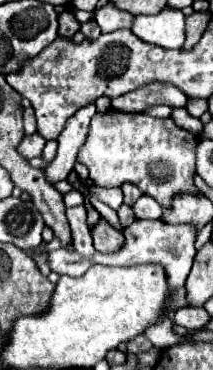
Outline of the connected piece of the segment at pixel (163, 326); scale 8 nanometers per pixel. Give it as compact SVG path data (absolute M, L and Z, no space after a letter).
M164 314L158 318L156 324L148 326L142 336L146 336L154 346L159 346L160 349L170 348L176 344L182 344L182 342L192 342L188 336L180 336L172 328L174 328L174 324L172 324L170 316Z

